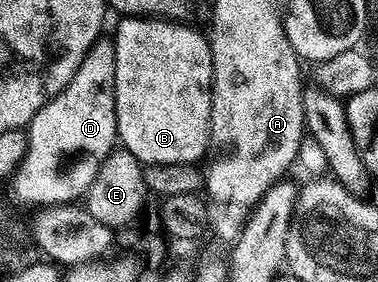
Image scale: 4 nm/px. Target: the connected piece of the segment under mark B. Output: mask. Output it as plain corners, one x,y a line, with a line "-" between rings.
122,16
117,34
111,37
115,47
115,119
118,142
145,165
200,162
209,151
211,131
211,95
213,62
209,38
192,29
192,24
154,17

